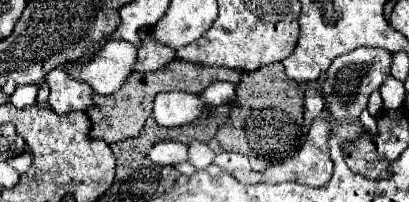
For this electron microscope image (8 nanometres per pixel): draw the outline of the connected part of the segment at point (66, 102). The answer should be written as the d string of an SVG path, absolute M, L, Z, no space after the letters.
M55 68L47 74L45 82L49 84L49 104L57 114L87 110L93 106L91 94L93 88L79 80L73 80L65 74L65 68Z

